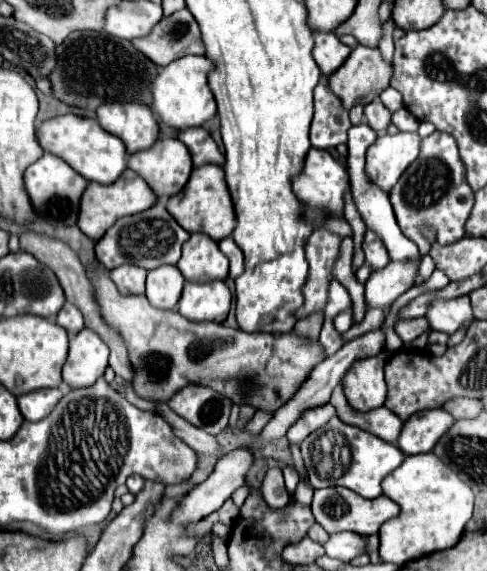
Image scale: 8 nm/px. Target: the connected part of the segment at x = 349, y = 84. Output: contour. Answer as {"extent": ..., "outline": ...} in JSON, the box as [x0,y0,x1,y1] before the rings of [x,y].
{"extent":[328,45,392,111],"outline":[[[358,45],[356,49],[352,49],[352,53],[344,61],[344,65],[328,77],[328,87],[342,101],[346,111],[350,111],[354,105],[368,105],[374,99],[378,99],[378,95],[388,87],[390,77],[392,77],[392,65],[382,63],[380,51]]]}

